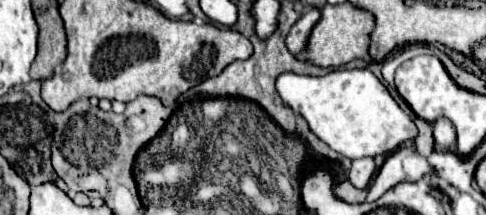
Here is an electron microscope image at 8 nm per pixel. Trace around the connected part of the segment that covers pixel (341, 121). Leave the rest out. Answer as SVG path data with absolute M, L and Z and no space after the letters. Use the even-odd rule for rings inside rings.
M367 68L333 70L325 76L301 76L283 72L275 82L281 100L307 120L309 130L331 150L351 160L379 156L397 150L405 140L417 136L417 126L391 98L379 78Z

